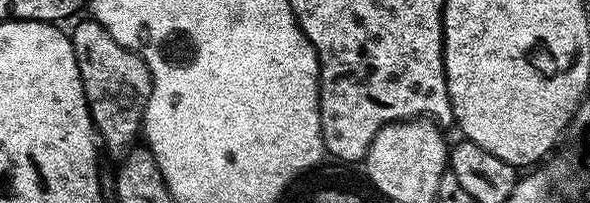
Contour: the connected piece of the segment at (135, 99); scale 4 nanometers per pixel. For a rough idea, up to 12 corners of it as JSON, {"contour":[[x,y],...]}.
{"contour":[[97,20],[71,39],[104,151],[142,135],[153,79]]}

